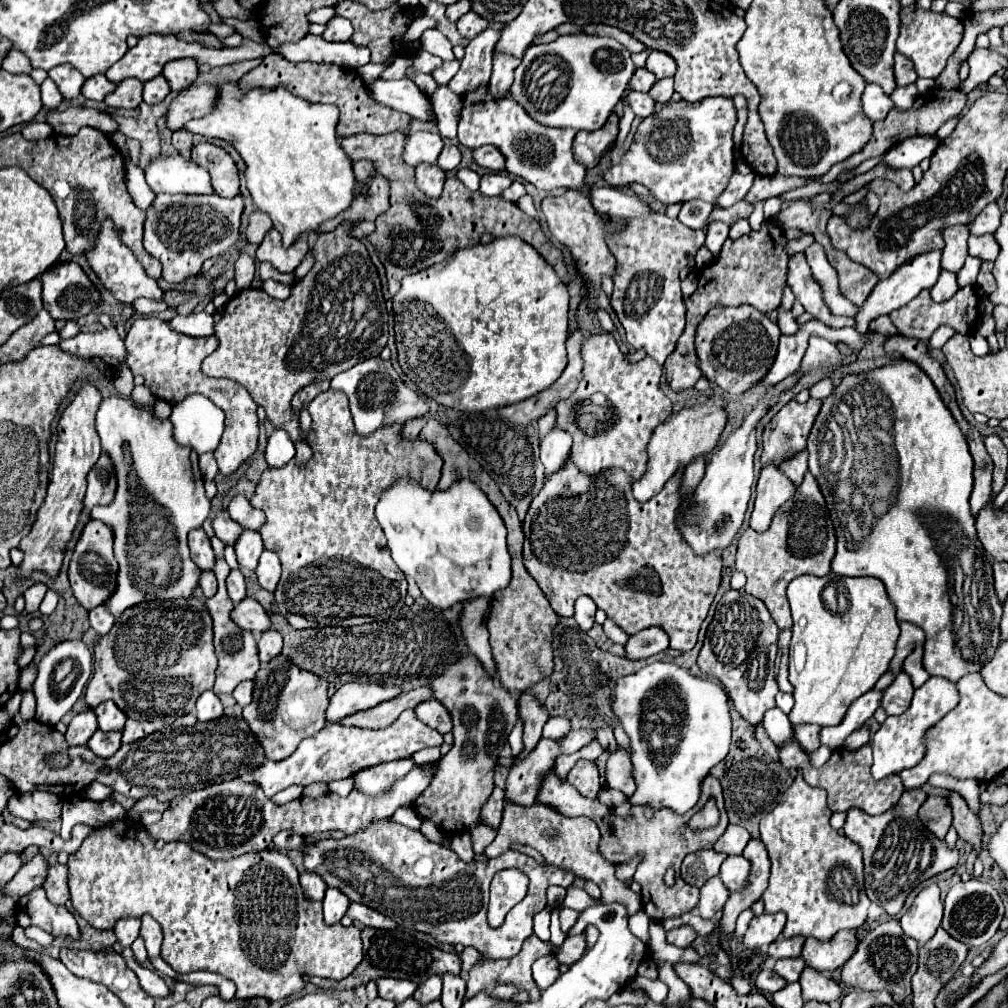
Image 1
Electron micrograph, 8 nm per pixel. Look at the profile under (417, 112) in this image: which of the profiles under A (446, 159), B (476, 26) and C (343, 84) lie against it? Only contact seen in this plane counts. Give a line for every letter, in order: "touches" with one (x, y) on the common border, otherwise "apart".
A: apart
B: apart
C: touches (384, 104)

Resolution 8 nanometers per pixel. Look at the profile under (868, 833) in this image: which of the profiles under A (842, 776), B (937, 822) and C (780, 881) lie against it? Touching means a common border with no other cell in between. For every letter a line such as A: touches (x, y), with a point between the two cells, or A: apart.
A: touches (878, 814)
B: touches (924, 824)
C: touches (862, 861)

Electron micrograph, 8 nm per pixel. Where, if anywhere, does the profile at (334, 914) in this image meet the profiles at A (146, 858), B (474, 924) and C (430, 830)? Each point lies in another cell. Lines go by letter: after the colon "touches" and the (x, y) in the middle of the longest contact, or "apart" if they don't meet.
A: touches (323, 916)
B: touches (341, 891)
C: apart

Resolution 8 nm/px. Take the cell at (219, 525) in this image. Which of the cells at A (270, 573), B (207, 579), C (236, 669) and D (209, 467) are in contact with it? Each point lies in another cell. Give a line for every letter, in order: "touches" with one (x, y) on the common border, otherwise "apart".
A: apart
B: apart
C: touches (220, 539)
D: apart

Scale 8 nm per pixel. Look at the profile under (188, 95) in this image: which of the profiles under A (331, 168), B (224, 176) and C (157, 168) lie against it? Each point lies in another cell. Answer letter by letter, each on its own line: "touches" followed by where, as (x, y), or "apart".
A: touches (209, 111)
B: apart
C: apart

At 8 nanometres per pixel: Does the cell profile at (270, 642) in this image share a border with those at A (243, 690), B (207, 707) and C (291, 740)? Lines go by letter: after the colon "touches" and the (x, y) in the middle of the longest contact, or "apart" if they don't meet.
A: apart
B: apart
C: touches (271, 659)

